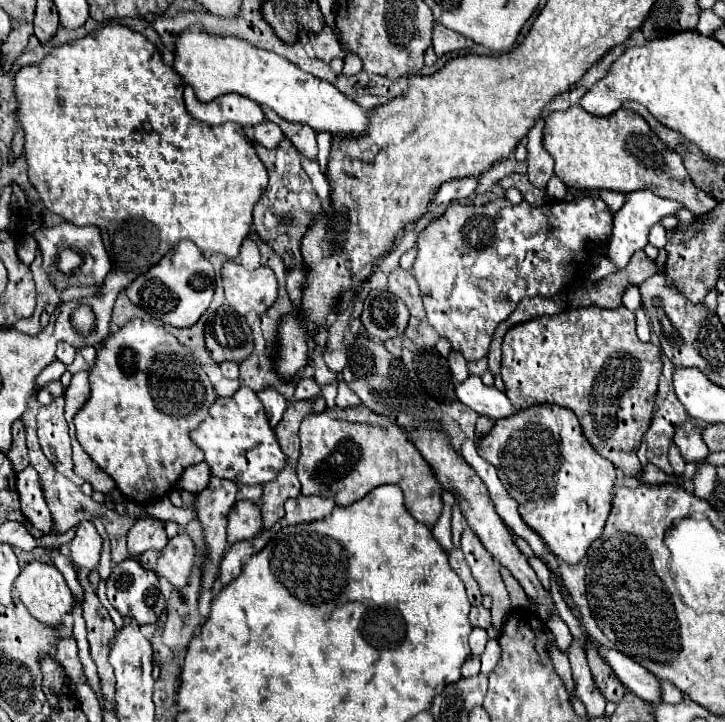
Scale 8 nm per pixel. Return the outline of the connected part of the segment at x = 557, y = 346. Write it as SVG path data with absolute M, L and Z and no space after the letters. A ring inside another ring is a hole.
M598 306L566 310L560 316L534 318L512 326L502 344L502 380L506 384L506 396L518 410L532 406L534 402L552 402L568 406L578 416L584 436L600 456L608 458L626 476L640 478L642 464L636 458L642 436L652 420L652 406L662 372L660 352L654 344L644 344L636 336L634 312L620 306L606 310Z

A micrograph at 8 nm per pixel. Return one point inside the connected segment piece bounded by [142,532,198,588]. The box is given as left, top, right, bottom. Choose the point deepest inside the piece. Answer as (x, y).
(175, 563)

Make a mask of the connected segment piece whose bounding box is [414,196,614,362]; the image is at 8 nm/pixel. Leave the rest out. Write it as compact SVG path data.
M498 198L498 200L492 200L488 204L482 204L482 206L462 206L462 204L450 204L446 208L446 212L432 220L420 234L418 234L418 256L416 256L416 262L414 262L414 276L418 280L418 286L420 286L420 292L422 292L422 298L424 298L424 308L426 308L426 314L428 314L428 322L434 326L434 330L448 338L450 344L452 344L452 350L460 352L466 360L472 360L472 362L478 362L482 360L486 354L488 354L488 346L490 346L490 340L492 340L492 334L494 334L494 328L498 326L498 322L506 320L518 306L520 300L524 298L534 298L534 296L542 296L542 298L556 298L560 292L566 290L566 280L564 276L574 270L576 278L584 278L586 274L586 266L588 266L588 246L592 242L602 242L602 244L610 244L610 238L612 238L612 224L614 224L614 216L612 216L612 210L600 200L600 198L576 198L574 202L560 202L560 200L550 200L542 206L532 206L528 204L526 200L520 202L518 206L512 206L508 200L504 198Z

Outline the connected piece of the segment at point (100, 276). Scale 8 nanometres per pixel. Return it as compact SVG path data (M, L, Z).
M60 222L56 226L42 226L40 230L36 230L34 238L36 238L38 246L40 246L40 252L42 252L42 258L44 258L44 270L48 272L50 280L62 280L64 278L64 274L56 268L58 252L64 250L64 248L72 248L72 250L76 250L84 258L84 262L80 266L80 272L82 274L78 274L80 276L78 282L84 284L84 286L92 286L92 284L100 286L104 282L106 274L112 268L112 262L108 258L108 252L106 252L106 248L102 244L100 230L96 226L76 226L76 224L70 224L70 222Z

